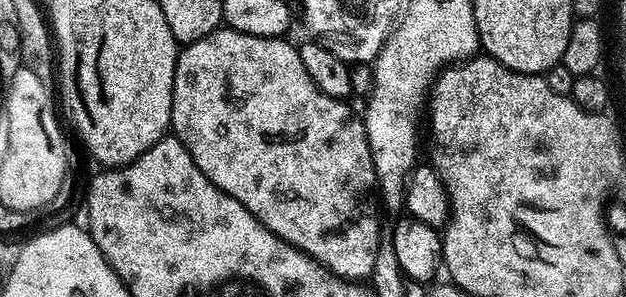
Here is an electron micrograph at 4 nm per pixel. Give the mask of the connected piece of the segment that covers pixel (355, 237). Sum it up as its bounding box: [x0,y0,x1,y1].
[170,28,381,279]

